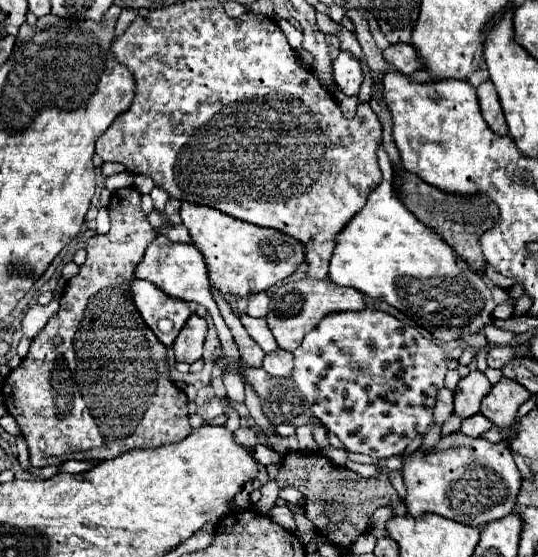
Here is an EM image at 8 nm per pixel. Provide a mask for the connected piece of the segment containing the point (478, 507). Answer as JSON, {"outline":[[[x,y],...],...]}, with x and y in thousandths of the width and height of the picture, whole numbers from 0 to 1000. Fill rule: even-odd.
{"outline":[[[859,777],[848,781],[848,792],[874,795],[836,806],[807,806],[792,817],[773,810],[762,820],[751,820],[747,856],[758,878],[758,921],[766,928],[810,921],[874,946],[896,946],[948,925],[970,874],[970,853],[948,803],[941,795],[911,795],[903,788],[866,785]]]}

